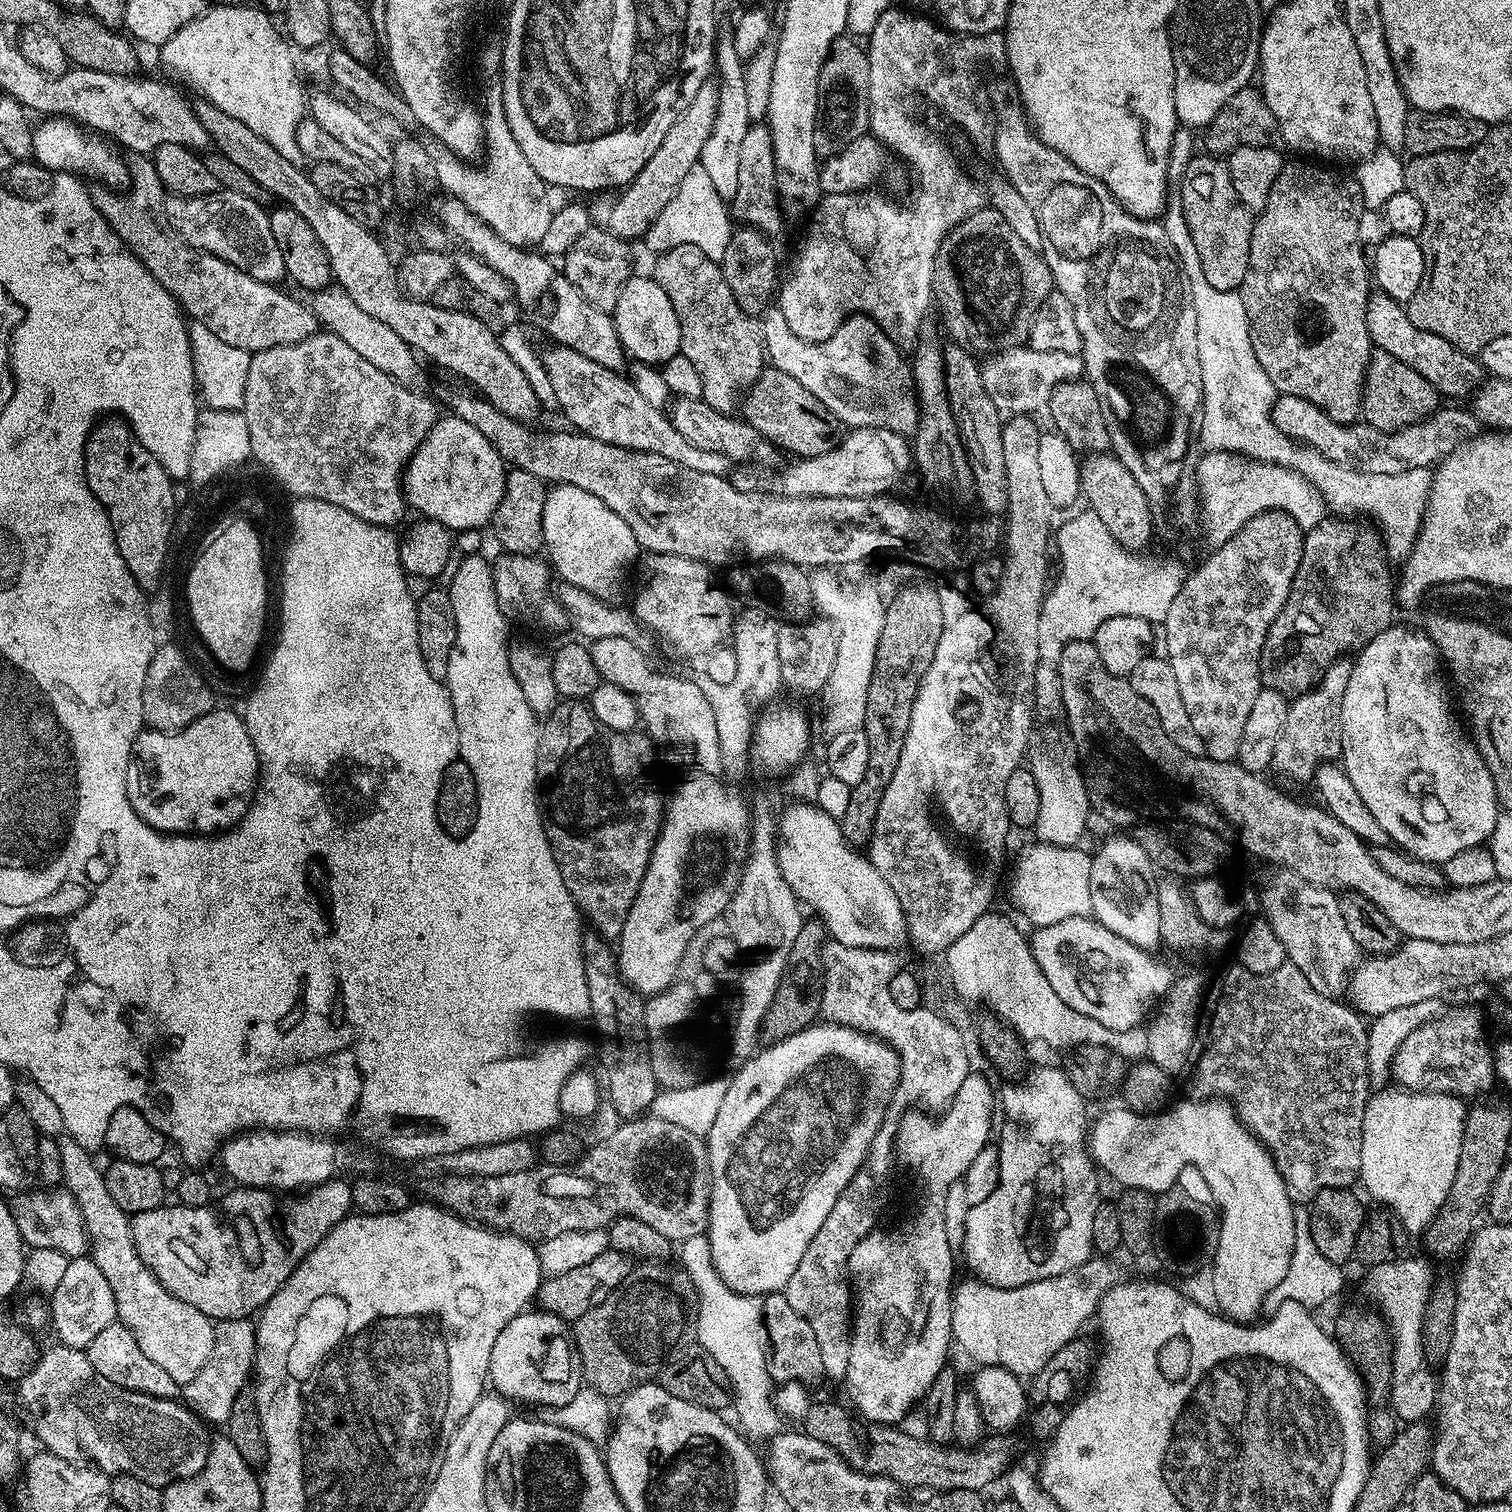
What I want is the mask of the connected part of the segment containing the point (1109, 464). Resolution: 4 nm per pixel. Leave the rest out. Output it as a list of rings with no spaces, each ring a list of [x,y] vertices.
[[[1093,452],[1080,460],[1080,490],[1083,499],[1088,499],[1087,507],[1102,522],[1106,522],[1106,530],[1123,548],[1144,550],[1148,539],[1154,533],[1152,511],[1146,502],[1146,494],[1142,494],[1142,486],[1134,480],[1134,474],[1115,456],[1108,452]]]

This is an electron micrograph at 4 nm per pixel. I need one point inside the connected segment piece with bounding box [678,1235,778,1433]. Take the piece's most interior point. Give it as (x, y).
(730, 1325)

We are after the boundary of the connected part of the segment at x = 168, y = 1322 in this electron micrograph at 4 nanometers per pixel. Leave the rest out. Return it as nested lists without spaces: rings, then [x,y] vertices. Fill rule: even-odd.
[[[71,1138],[61,1139],[59,1145],[62,1156],[62,1174],[64,1175],[62,1184],[80,1207],[82,1222],[90,1245],[90,1259],[98,1266],[98,1270],[102,1270],[106,1282],[110,1282],[110,1290],[114,1290],[117,1321],[125,1324],[130,1330],[130,1334],[134,1334],[134,1338],[146,1354],[146,1358],[151,1358],[158,1367],[166,1370],[166,1374],[170,1374],[170,1378],[174,1378],[176,1384],[181,1386],[189,1384],[198,1374],[198,1370],[202,1370],[202,1366],[206,1366],[206,1358],[210,1358],[210,1354],[214,1350],[214,1321],[206,1314],[202,1314],[202,1310],[190,1306],[188,1300],[174,1298],[174,1294],[170,1290],[166,1290],[166,1286],[158,1282],[154,1273],[144,1265],[140,1258],[140,1252],[134,1246],[132,1221],[129,1213],[123,1212],[114,1202],[110,1190],[106,1190],[101,1165],[98,1166],[92,1161],[93,1153]]]

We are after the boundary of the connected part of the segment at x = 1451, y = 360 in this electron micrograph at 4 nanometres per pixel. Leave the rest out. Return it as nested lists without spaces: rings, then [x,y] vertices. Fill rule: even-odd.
[[[1376,290],[1369,295],[1366,326],[1373,345],[1379,351],[1394,354],[1398,362],[1406,362],[1406,366],[1422,374],[1441,397],[1471,397],[1485,379],[1486,372],[1479,359],[1467,352],[1459,352],[1453,344],[1446,342],[1446,338],[1438,338],[1438,334],[1418,330],[1414,322],[1410,322],[1407,307],[1384,292]]]

